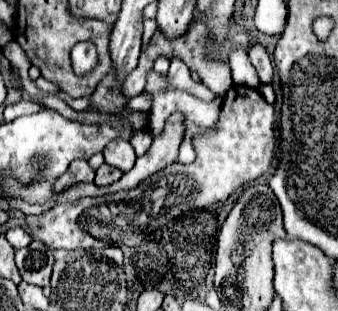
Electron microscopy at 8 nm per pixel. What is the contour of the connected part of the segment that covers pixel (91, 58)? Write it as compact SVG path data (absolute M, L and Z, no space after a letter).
M80 42L72 50L72 66L76 74L86 74L96 66L96 46L92 42Z

